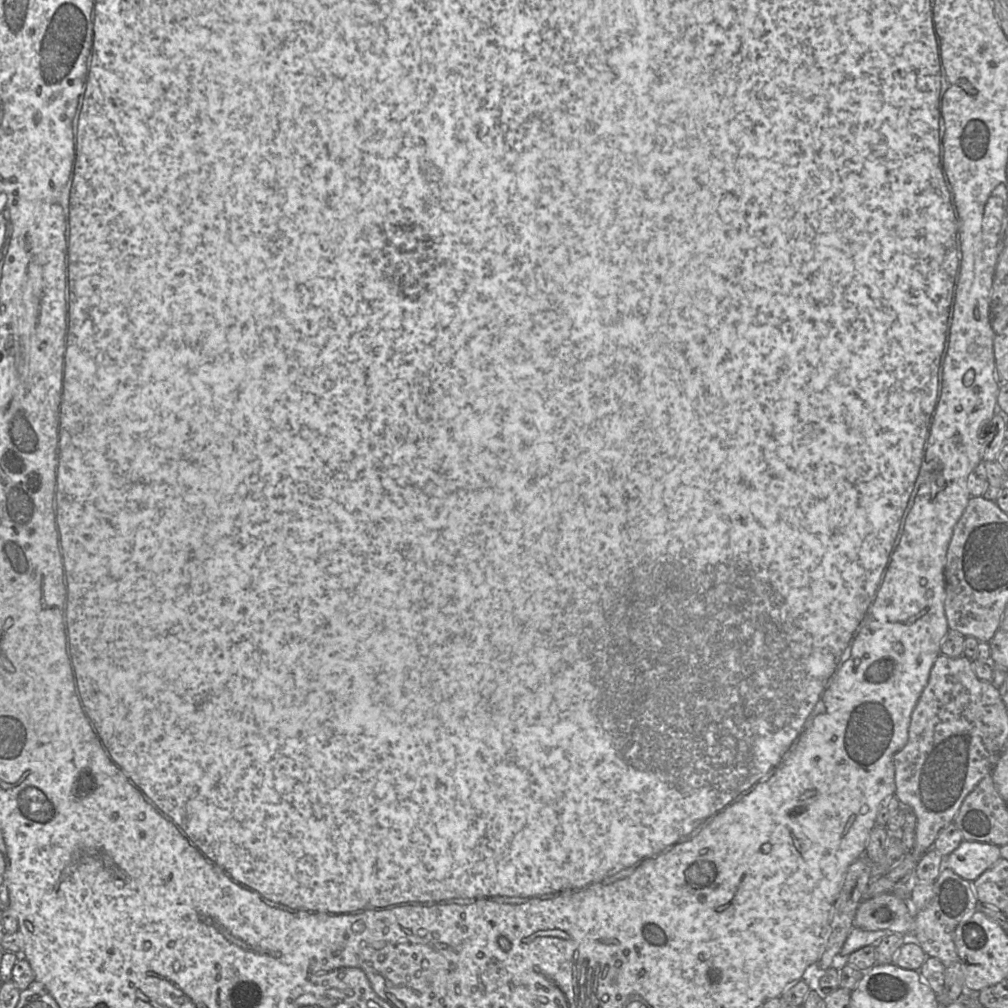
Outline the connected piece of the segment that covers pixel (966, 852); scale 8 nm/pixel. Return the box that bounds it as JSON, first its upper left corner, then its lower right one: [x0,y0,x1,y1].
[944,841,1000,882]

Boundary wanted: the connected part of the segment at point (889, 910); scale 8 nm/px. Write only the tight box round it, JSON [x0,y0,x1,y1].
[853,894,914,937]

